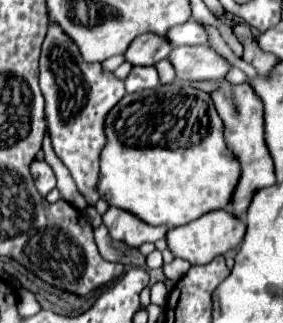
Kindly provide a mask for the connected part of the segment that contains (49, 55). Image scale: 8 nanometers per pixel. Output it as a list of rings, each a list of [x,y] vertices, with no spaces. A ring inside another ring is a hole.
[[[49,20],[47,36],[39,58],[39,84],[45,96],[45,118],[57,158],[69,168],[79,192],[89,204],[99,200],[99,158],[105,148],[105,118],[125,96],[125,84],[113,72],[105,72],[99,62],[85,62],[77,44]]]

